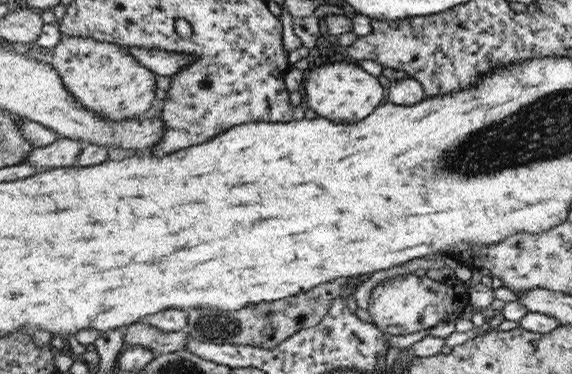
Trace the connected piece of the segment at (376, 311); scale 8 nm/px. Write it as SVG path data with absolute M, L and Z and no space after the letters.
M404 274L379 282L372 290L367 310L379 330L384 334L399 336L428 330L439 322L447 322L451 318L455 321L463 310L461 306L463 302L459 302L457 298L455 304L453 304L453 281L437 281L427 275L419 277L415 274Z

